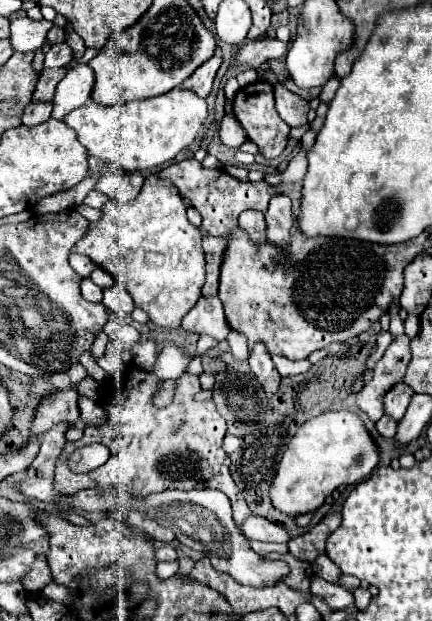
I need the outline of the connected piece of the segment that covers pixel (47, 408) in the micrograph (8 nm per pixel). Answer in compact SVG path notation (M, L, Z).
M63 390L57 394L51 394L43 400L43 404L37 408L37 414L33 418L31 434L41 436L47 430L51 430L57 424L79 424L79 406L77 406L77 390Z

